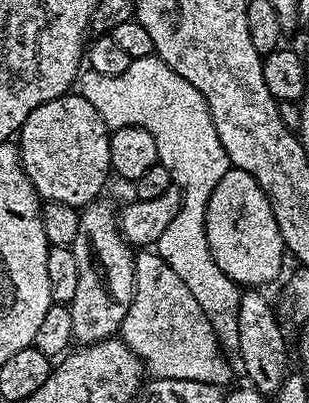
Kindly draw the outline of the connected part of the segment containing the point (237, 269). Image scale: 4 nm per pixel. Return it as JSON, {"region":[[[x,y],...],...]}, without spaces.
{"region":[[[230,167],[225,178],[217,182],[209,198],[205,214],[205,230],[213,262],[240,286],[263,286],[279,276],[285,249],[277,218],[269,206],[269,198],[245,170]]]}

